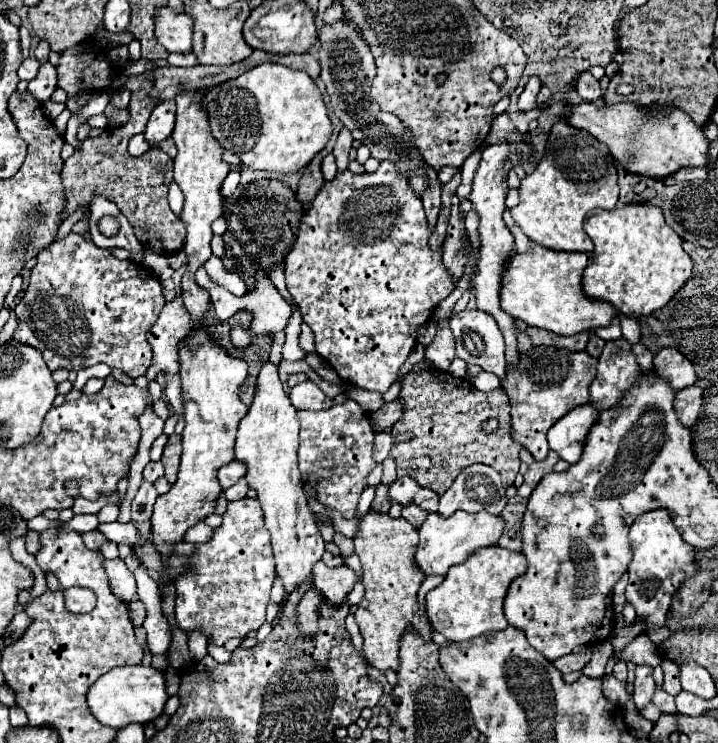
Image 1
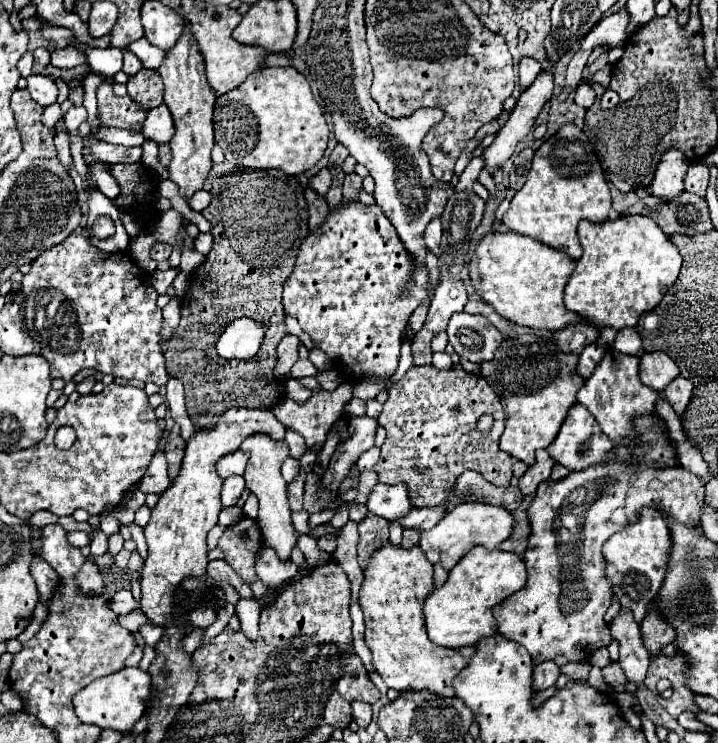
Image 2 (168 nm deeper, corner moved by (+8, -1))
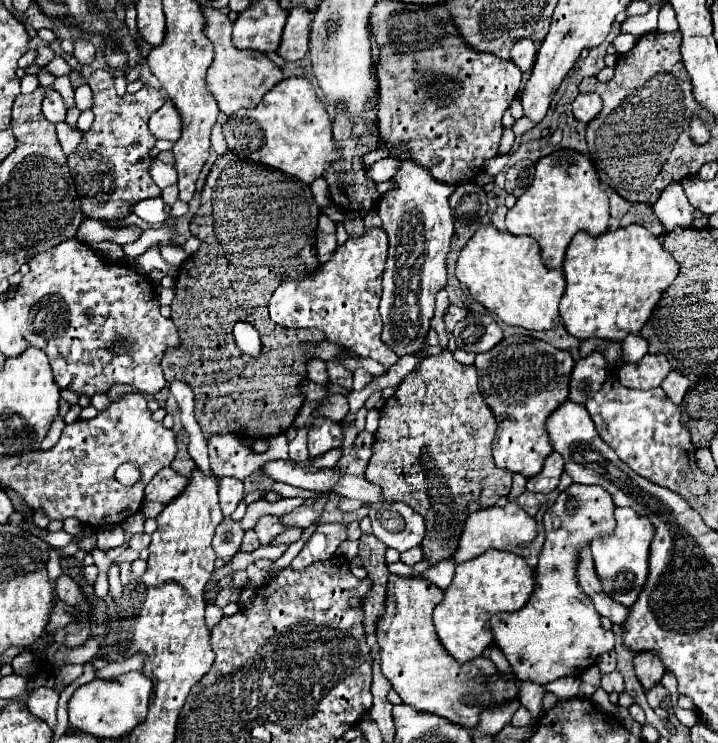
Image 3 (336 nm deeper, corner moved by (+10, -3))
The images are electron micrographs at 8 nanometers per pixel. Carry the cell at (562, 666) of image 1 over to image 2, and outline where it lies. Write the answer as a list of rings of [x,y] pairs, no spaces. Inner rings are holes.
[[[543,662],[539,666],[535,666],[533,670],[533,690],[535,692],[541,692],[541,690],[547,690],[551,686],[555,686],[559,678],[559,666],[555,666],[553,662]]]

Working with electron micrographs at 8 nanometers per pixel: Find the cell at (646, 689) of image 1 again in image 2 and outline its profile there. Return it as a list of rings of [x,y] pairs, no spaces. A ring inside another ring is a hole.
[[[621,608],[619,614],[609,622],[611,638],[619,642],[619,664],[625,670],[629,682],[643,682],[649,668],[649,654],[643,650],[639,624],[633,620],[631,610]]]

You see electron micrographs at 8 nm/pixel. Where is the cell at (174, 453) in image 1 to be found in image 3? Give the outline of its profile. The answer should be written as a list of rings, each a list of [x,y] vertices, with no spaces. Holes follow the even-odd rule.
[[[179,444],[177,456],[173,458],[171,468],[173,468],[177,474],[181,474],[181,476],[189,476],[189,474],[191,474],[191,470],[193,470],[193,466],[195,466],[195,462],[193,462],[193,458],[189,456],[189,452],[187,452],[185,444]]]

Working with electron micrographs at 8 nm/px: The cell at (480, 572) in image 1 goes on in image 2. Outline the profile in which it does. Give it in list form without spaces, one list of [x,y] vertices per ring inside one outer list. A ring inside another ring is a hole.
[[[471,550],[449,572],[447,582],[437,588],[425,602],[425,622],[431,642],[443,648],[463,648],[475,646],[475,642],[481,638],[493,636],[497,632],[495,618],[491,614],[493,606],[519,592],[525,582],[525,562],[517,554],[503,550]]]

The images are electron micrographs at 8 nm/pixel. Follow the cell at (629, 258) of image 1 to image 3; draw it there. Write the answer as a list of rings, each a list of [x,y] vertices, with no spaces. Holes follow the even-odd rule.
[[[629,224],[625,228],[607,230],[599,236],[577,232],[567,248],[563,272],[565,272],[567,288],[559,304],[559,314],[567,332],[579,340],[593,336],[605,340],[623,340],[627,334],[639,334],[639,330],[649,320],[665,288],[669,288],[677,278],[679,264],[677,260],[673,260],[669,252],[665,252],[659,238],[653,236],[645,226]]]

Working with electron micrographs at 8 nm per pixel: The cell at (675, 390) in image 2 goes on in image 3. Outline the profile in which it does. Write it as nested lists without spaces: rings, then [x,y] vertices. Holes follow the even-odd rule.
[[[671,372],[671,374],[663,380],[661,388],[663,388],[665,394],[673,400],[673,404],[681,404],[683,396],[685,396],[685,392],[687,392],[687,388],[689,388],[689,380],[687,380],[683,374],[679,374],[679,372]]]

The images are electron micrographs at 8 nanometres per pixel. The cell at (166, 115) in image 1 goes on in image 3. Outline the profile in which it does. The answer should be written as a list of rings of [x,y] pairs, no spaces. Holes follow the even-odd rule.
[[[167,100],[161,110],[157,110],[149,120],[149,130],[155,138],[175,142],[181,136],[181,116],[175,110],[173,102]]]

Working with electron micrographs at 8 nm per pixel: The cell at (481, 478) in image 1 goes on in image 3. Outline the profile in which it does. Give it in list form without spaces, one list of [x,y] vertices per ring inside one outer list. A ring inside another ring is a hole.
[[[377,502],[369,512],[373,534],[389,548],[405,552],[425,538],[423,516],[403,502]]]

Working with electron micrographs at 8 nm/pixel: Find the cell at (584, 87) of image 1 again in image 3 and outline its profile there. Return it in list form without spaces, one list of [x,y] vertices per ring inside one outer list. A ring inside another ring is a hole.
[[[579,94],[573,102],[573,116],[581,122],[593,120],[601,112],[601,98],[597,94]]]

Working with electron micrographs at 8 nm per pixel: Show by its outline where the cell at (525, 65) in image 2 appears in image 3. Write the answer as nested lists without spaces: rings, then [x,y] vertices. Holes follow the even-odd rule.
[[[521,38],[513,44],[511,60],[521,68],[521,72],[531,72],[535,56],[537,56],[537,46],[529,38]]]

